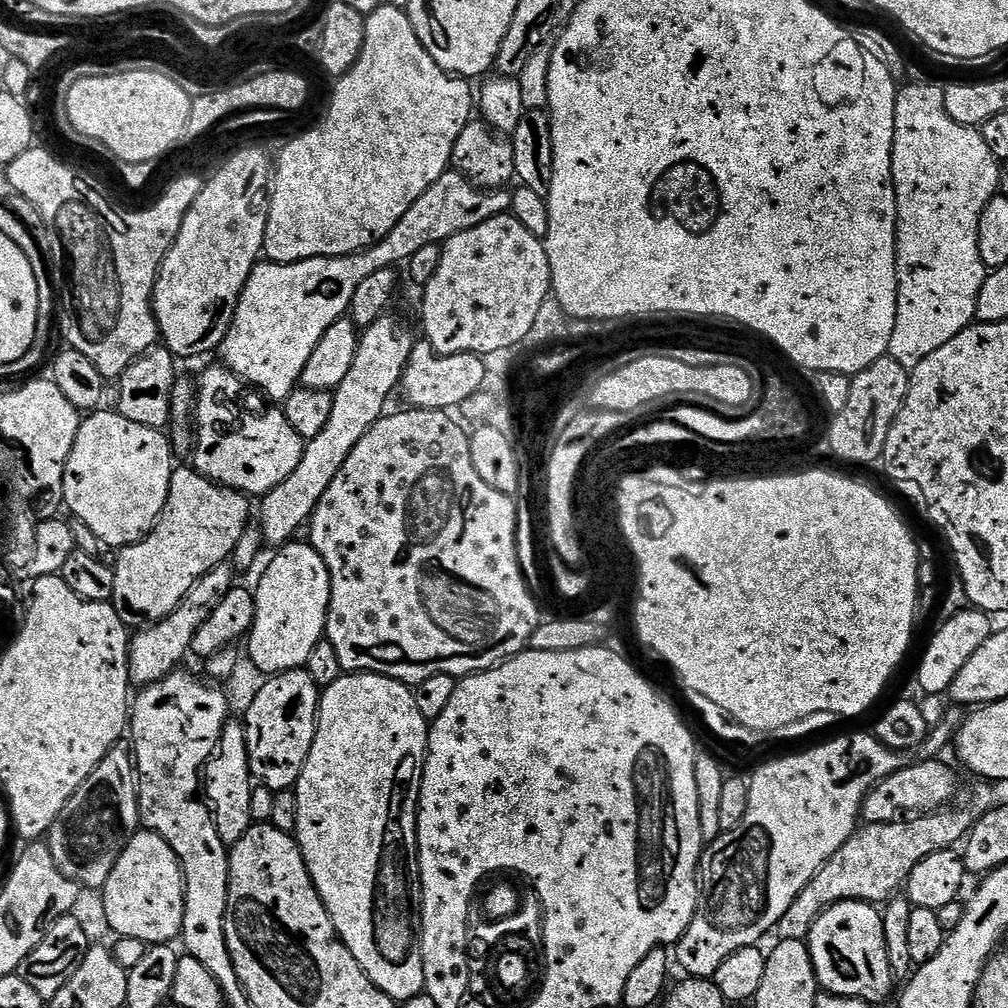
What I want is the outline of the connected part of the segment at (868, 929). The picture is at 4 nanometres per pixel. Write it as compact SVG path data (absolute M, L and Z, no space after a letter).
M844 900L842 903L832 904L815 920L806 943L814 962L816 981L823 991L836 996L856 997L870 1006L882 1004L891 996L896 977L890 970L886 953L883 915L875 905L863 900Z

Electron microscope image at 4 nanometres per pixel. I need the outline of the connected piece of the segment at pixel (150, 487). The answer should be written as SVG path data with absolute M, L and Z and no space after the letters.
M115 410L104 411L93 411L80 421L70 458L64 467L63 507L69 508L75 519L90 526L90 531L102 538L102 542L106 542L114 550L119 550L148 536L162 514L162 506L166 506L170 478L174 471L174 453L169 437L161 429L138 426L138 422L122 418L122 414Z

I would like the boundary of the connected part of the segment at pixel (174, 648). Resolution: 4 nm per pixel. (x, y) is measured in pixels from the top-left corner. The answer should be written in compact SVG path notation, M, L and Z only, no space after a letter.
M231 563L214 566L212 572L200 577L199 582L188 591L188 597L166 619L157 620L151 626L144 626L137 636L135 633L131 637L128 646L128 675L133 685L153 684L181 667L180 659L189 655L194 634L198 634L198 626L202 626L202 622L206 622L206 618L214 614L218 602L222 602L222 598L226 598L226 594L234 586L232 575L234 569Z

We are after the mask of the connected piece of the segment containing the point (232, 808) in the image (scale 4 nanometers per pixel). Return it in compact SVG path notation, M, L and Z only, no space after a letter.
M229 722L225 724L222 734L220 735L220 745L216 748L216 753L212 759L204 766L202 773L202 792L206 797L207 803L210 805L210 811L216 822L218 830L218 838L222 838L222 842L226 845L237 844L242 838L242 834L246 834L246 830L252 827L254 821L250 814L250 794L254 787L254 777L252 771L248 768L248 747L246 746L246 734L244 733L243 723Z

